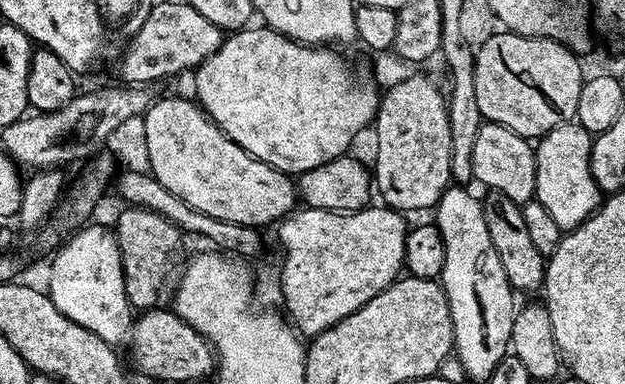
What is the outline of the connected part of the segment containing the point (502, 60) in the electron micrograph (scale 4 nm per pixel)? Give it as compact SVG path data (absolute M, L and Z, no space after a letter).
M497 30L494 36L489 36L482 42L481 48L475 52L475 99L479 101L479 110L482 117L490 124L498 124L499 126L507 126L507 130L515 130L515 134L526 138L540 138L547 135L551 130L561 127L563 124L570 123L576 117L577 107L579 106L579 90L583 83L583 75L581 76L581 64L578 53L571 48L566 48L557 40L549 40L548 38L539 38L538 36L520 36L508 30Z

